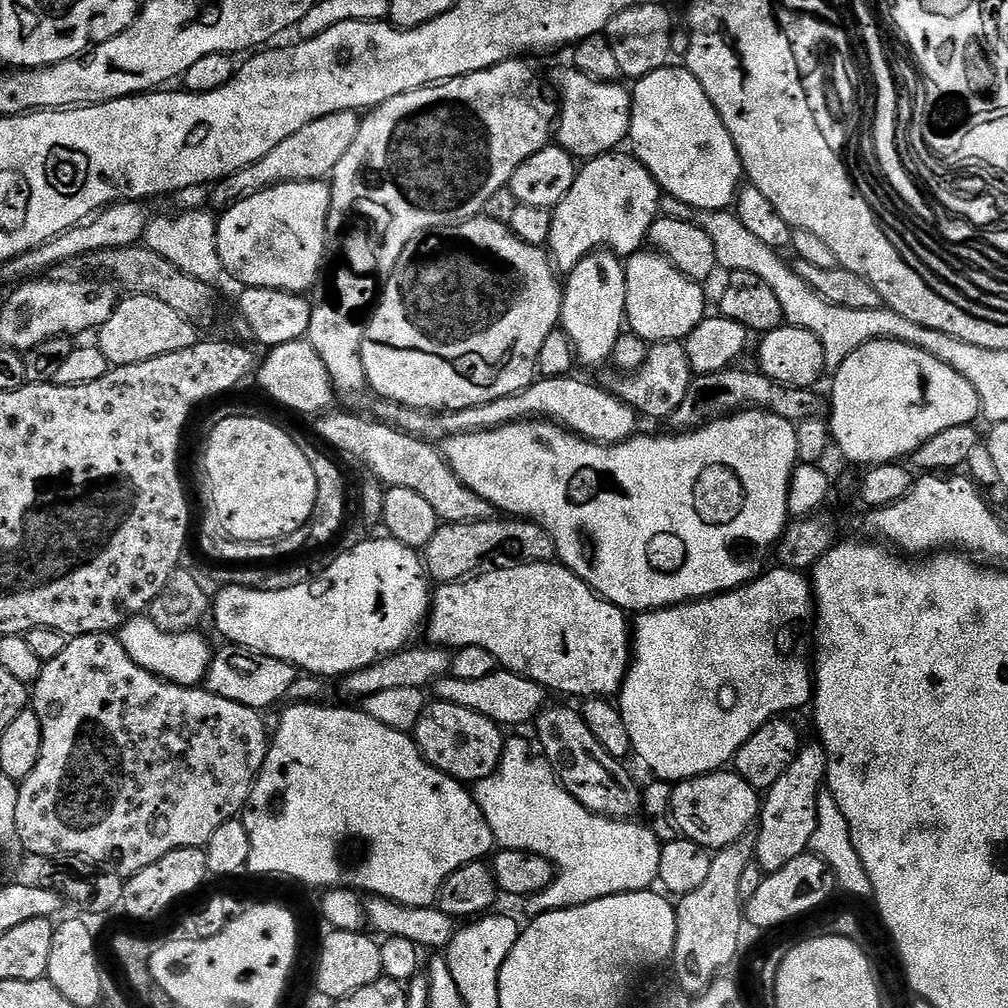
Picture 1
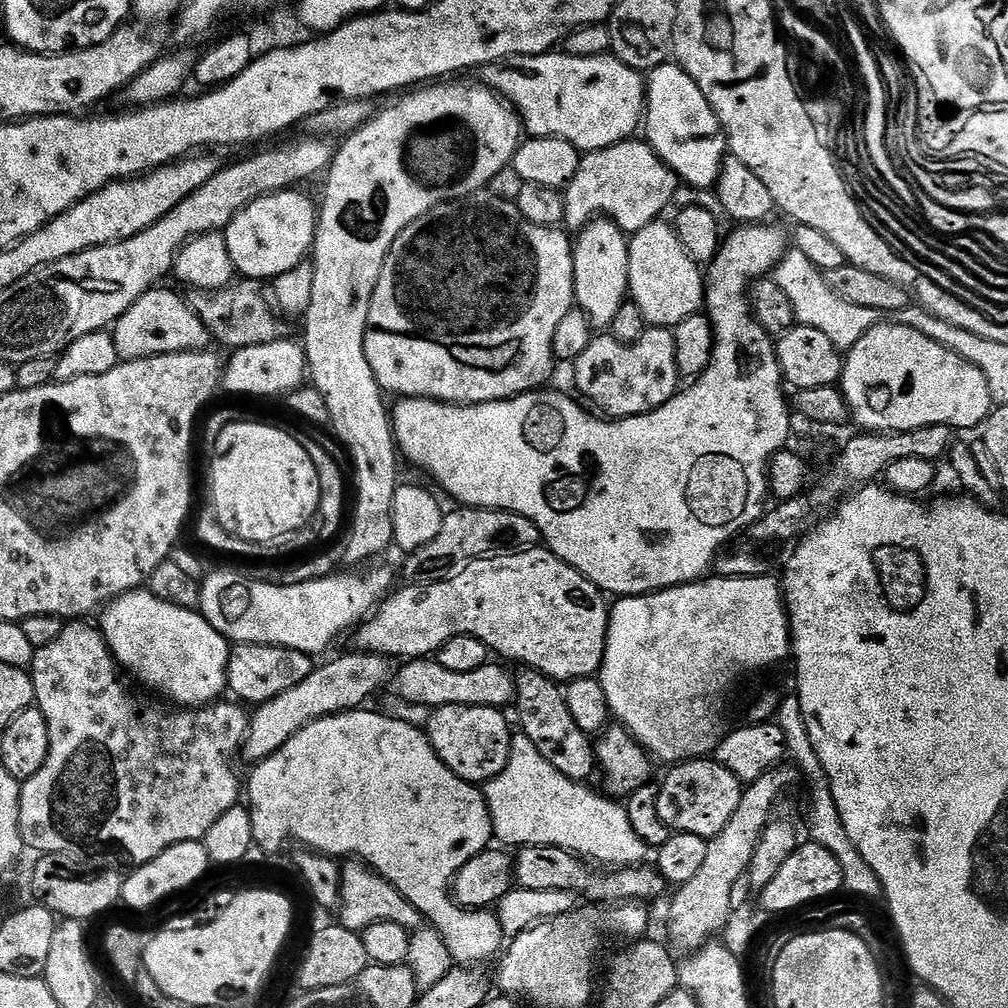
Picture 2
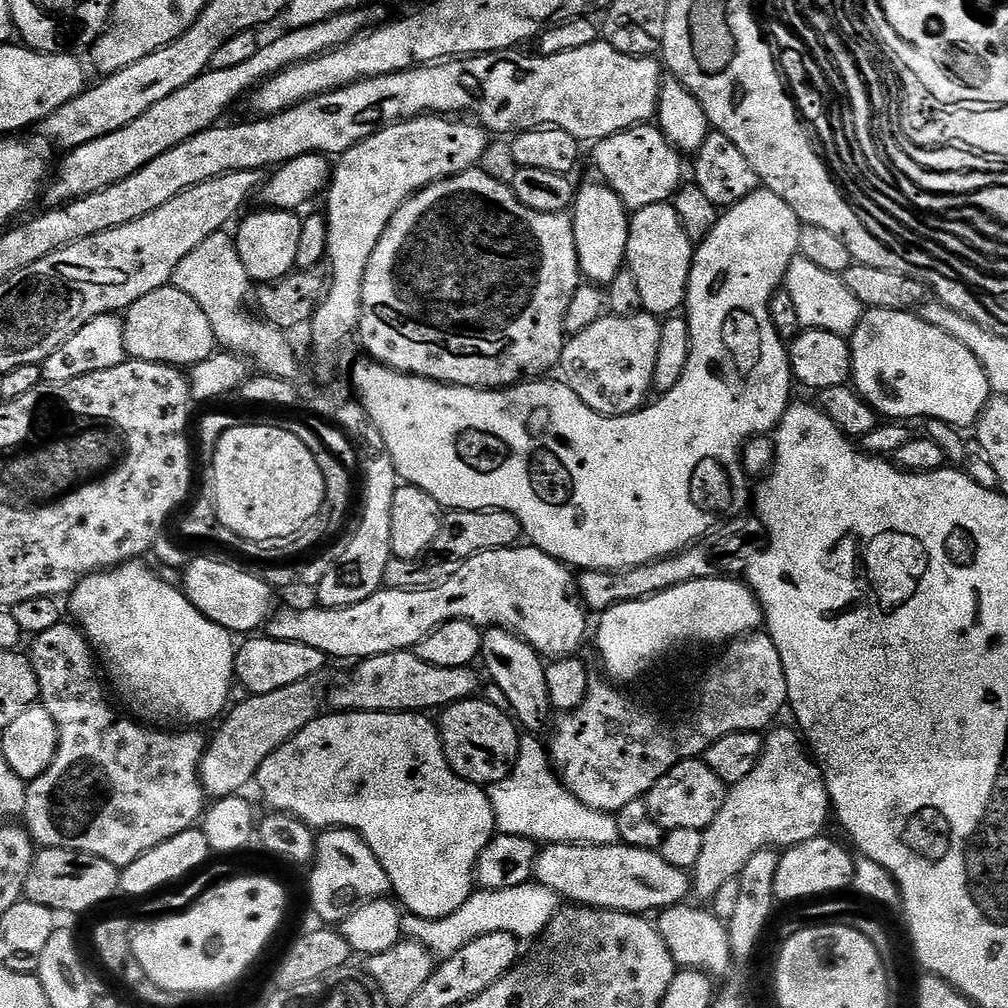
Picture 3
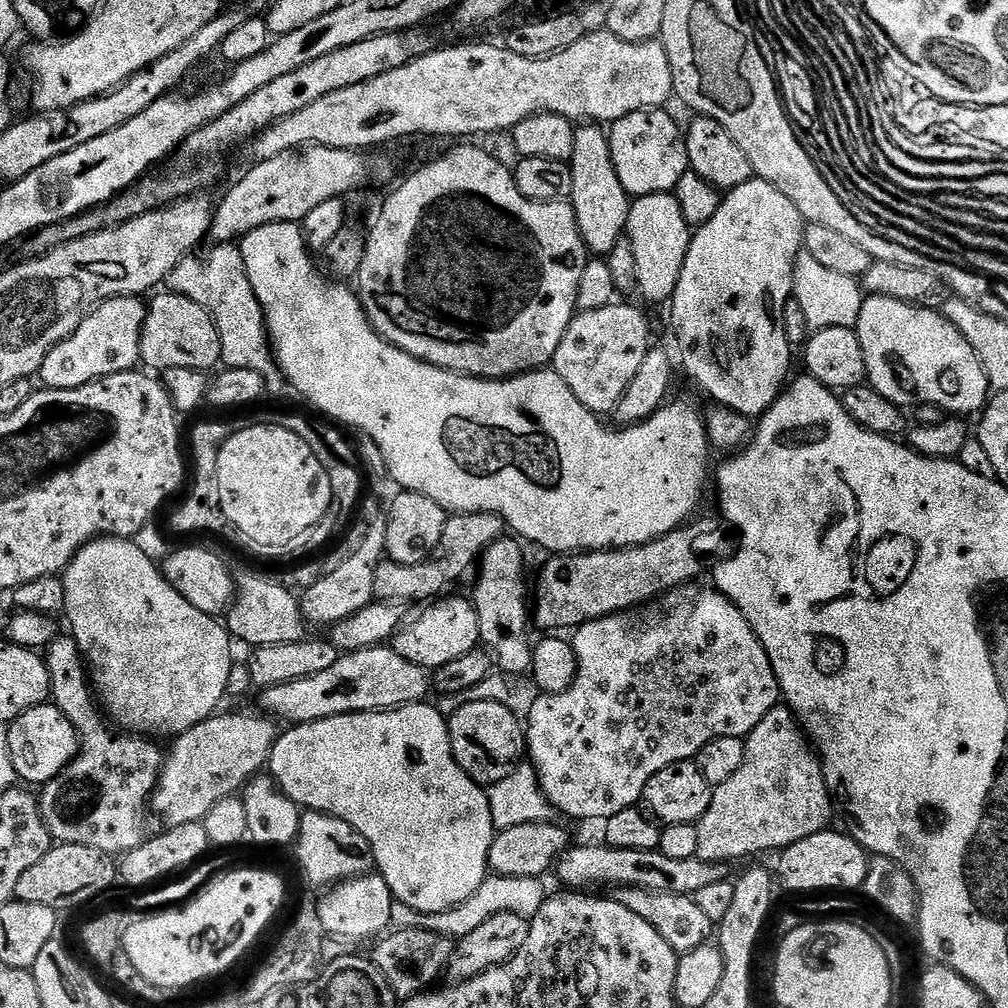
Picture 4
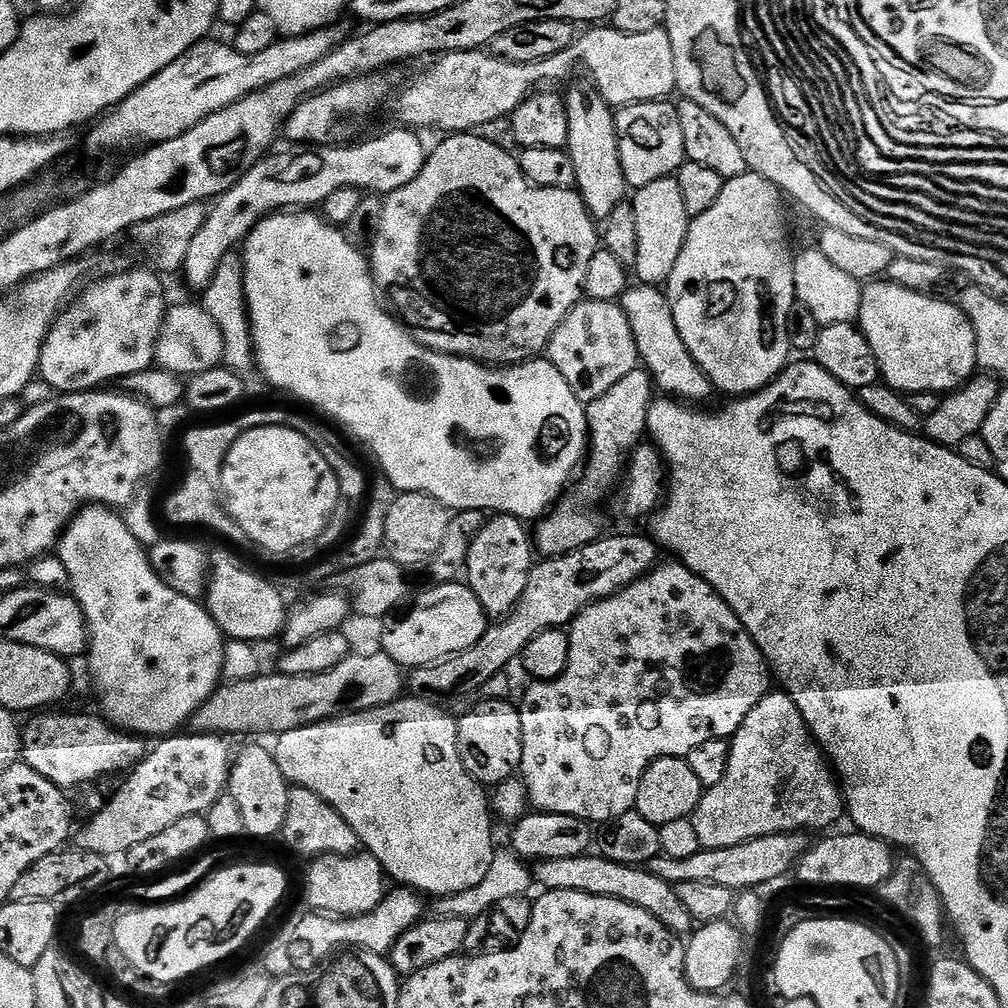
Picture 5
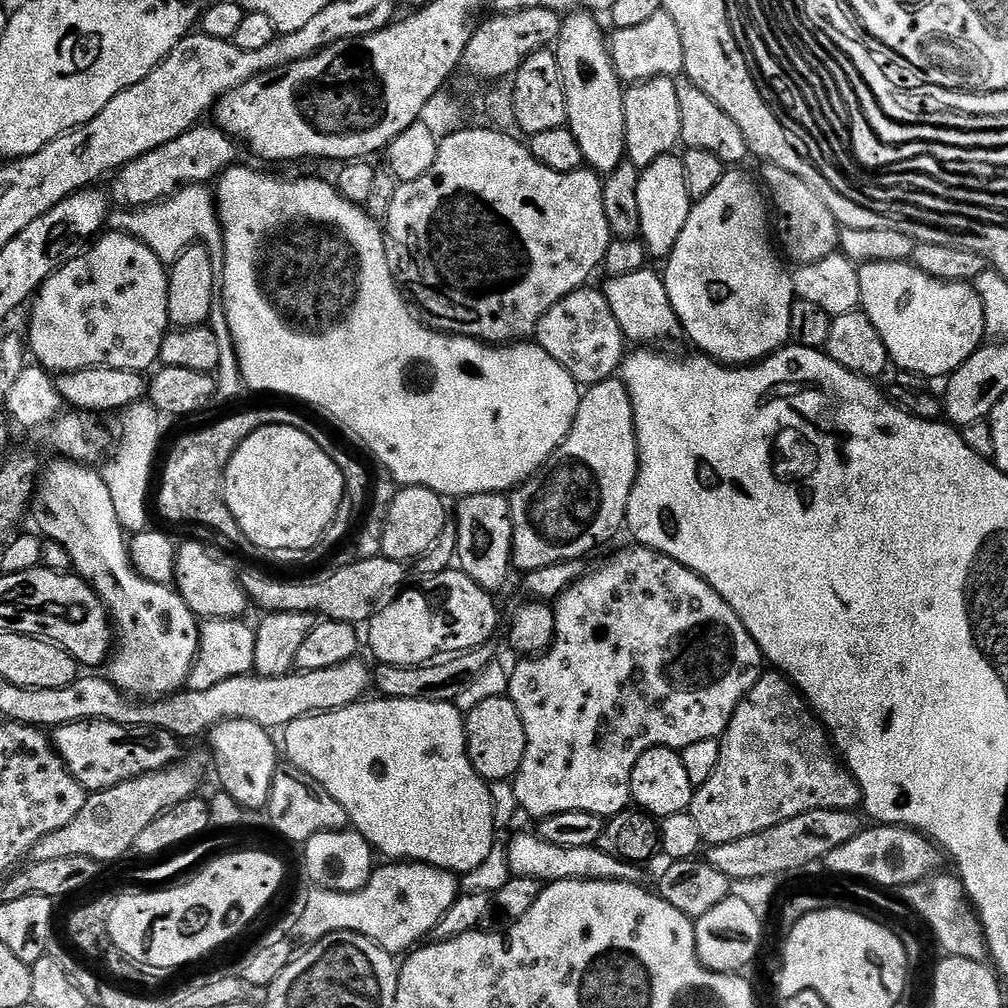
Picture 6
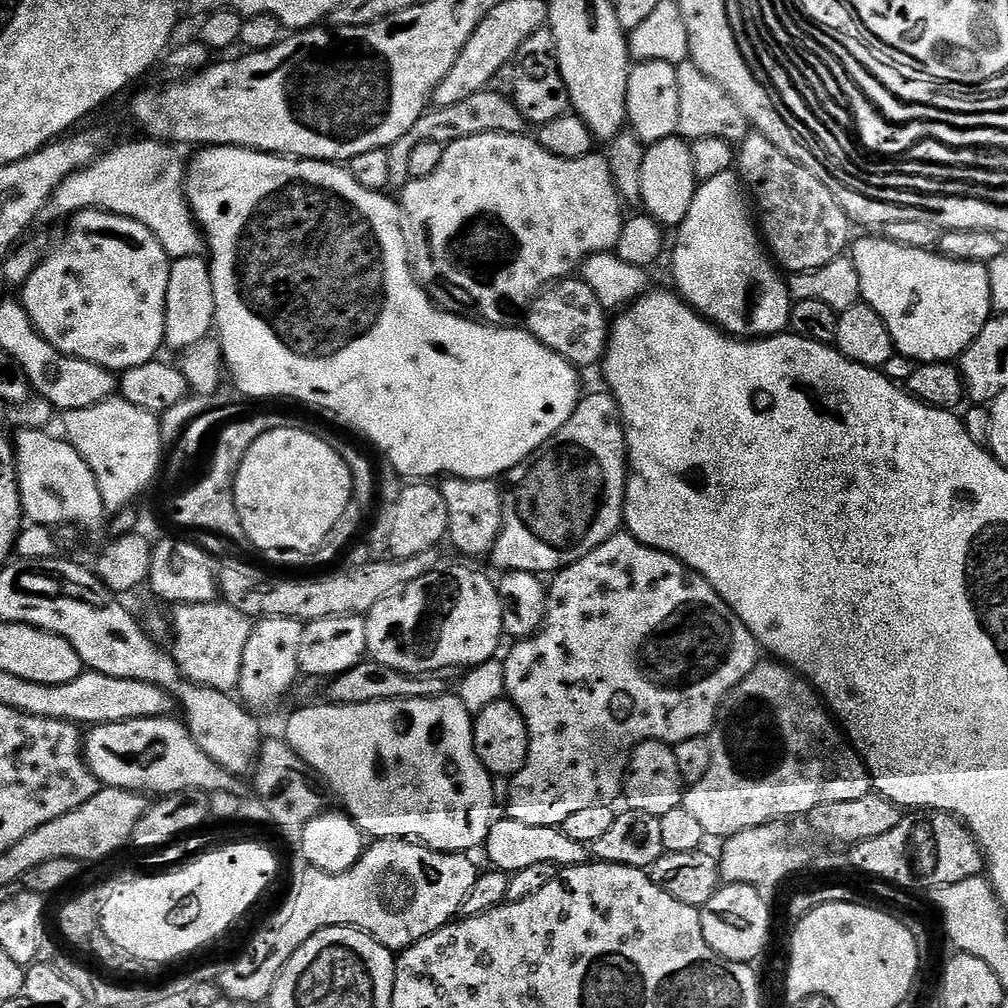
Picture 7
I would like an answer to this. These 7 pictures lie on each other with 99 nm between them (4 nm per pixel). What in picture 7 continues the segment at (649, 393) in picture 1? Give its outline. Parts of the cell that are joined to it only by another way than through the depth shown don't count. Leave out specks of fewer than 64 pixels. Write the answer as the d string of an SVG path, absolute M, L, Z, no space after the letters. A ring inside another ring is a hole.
M565 278L549 284L526 309L526 331L538 338L542 346L554 350L566 363L577 370L592 368L604 359L610 320L605 308L594 298L594 290L579 278Z

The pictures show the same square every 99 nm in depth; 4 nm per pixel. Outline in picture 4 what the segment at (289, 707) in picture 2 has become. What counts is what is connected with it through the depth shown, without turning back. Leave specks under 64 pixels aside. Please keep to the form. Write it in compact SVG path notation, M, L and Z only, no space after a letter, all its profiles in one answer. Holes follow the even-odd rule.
M252 712L217 714L171 741L172 752L170 748L150 801L151 811L160 815L165 829L203 821L214 802L237 795L267 765L276 744L278 724L267 714L259 715Z

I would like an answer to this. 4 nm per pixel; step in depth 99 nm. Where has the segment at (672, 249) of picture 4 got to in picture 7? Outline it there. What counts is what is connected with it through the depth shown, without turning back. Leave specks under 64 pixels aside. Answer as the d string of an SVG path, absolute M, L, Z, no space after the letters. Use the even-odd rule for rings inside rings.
M679 135L662 138L662 142L654 142L645 147L640 204L643 211L654 217L661 226L679 226L686 214L690 214L690 202L694 202L694 194L698 187L694 161L690 158L691 149L691 143Z

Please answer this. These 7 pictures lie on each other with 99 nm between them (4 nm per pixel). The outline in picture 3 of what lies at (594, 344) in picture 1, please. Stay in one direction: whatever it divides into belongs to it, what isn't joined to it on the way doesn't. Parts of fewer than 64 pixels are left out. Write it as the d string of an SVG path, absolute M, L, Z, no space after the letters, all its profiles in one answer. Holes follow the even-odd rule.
M603 182L584 184L575 189L574 246L578 250L580 275L585 281L607 286L625 267L626 242L628 241L629 209L614 194L614 190Z

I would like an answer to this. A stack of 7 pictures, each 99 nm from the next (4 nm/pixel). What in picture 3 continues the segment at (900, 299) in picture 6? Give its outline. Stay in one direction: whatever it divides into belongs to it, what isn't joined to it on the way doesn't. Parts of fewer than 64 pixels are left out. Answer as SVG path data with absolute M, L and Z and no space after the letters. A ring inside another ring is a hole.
M870 308L850 337L852 380L860 397L892 422L938 419L960 430L975 425L990 399L986 370L946 330L930 326L915 311Z

